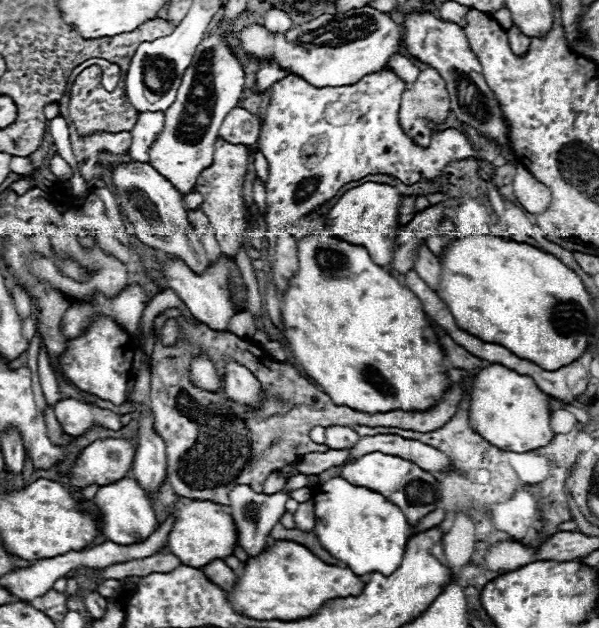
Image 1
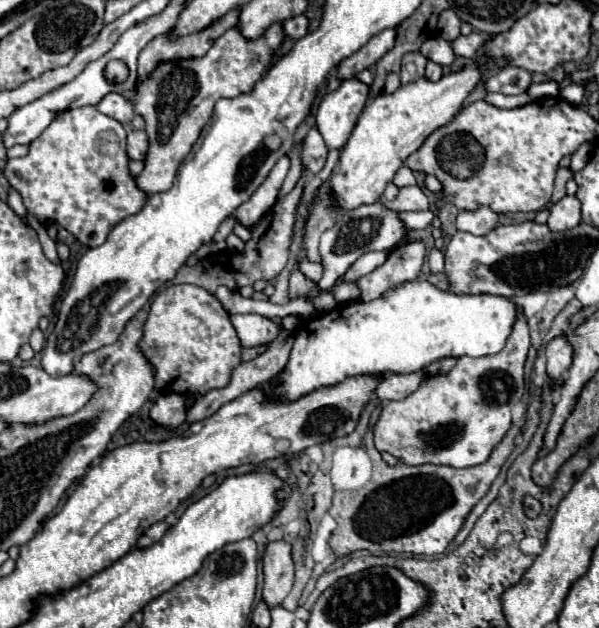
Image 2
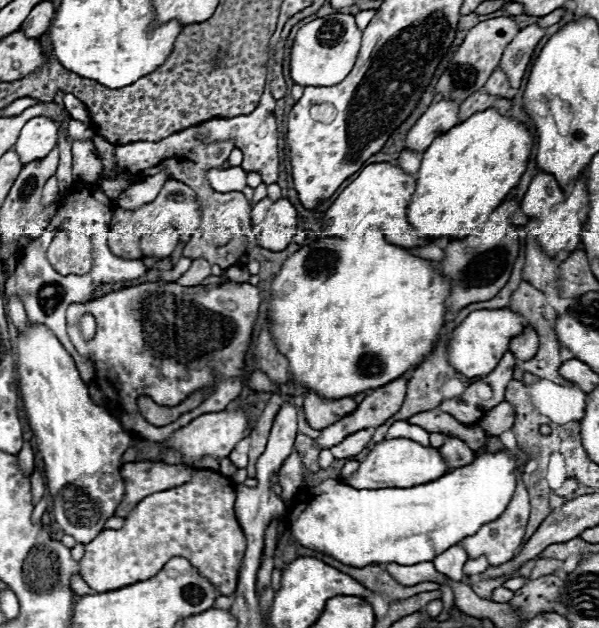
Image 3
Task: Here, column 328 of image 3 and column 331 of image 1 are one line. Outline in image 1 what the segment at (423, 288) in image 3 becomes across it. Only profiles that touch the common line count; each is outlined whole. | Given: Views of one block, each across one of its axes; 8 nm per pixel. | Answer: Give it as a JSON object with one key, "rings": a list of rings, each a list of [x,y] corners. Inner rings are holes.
{"rings":[[[326,224],[322,232],[310,232],[310,234],[304,234],[302,238],[298,238],[296,246],[298,246],[298,272],[294,274],[294,278],[290,278],[286,292],[282,292],[280,314],[282,314],[286,344],[290,348],[290,352],[292,352],[292,356],[296,358],[296,364],[300,366],[300,370],[308,378],[312,378],[332,398],[334,404],[350,406],[352,410],[376,414],[376,412],[382,412],[382,410],[428,410],[430,406],[434,406],[442,398],[446,388],[448,388],[448,376],[446,376],[446,370],[442,368],[444,352],[442,352],[442,346],[438,344],[438,338],[436,338],[436,334],[432,330],[432,324],[424,316],[420,300],[414,296],[414,292],[408,290],[406,286],[402,286],[384,268],[374,264],[370,254],[368,254],[368,250],[364,246],[348,244],[342,236],[330,234],[326,230]]]}

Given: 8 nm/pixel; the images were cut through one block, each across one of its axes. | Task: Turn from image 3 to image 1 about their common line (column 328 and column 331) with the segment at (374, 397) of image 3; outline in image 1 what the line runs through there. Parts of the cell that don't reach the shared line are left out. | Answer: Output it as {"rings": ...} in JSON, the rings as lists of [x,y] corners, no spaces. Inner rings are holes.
{"rings":[[[328,426],[326,428],[326,446],[334,450],[350,448],[358,442],[358,434],[348,426]]]}

